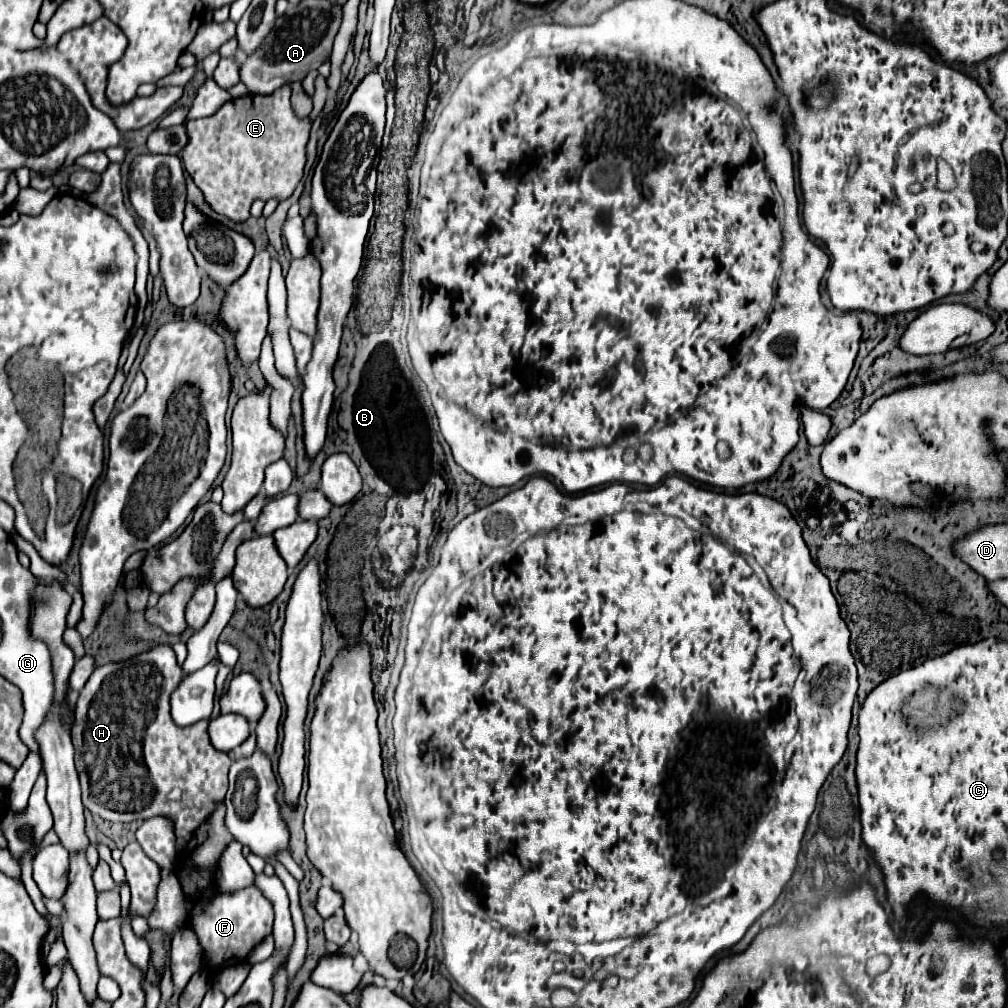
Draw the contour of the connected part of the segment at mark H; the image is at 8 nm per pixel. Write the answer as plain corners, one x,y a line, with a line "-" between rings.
169,645
141,653
125,663
109,663
93,671
75,705
75,723
71,729
75,745
75,767
79,771
83,805
105,821
127,823
149,819
153,815
173,815
177,823
177,849
183,851
191,839
195,823
205,819
227,791
227,771
231,759
209,743
207,721
189,727
177,727
171,719
169,697
183,677
183,671

